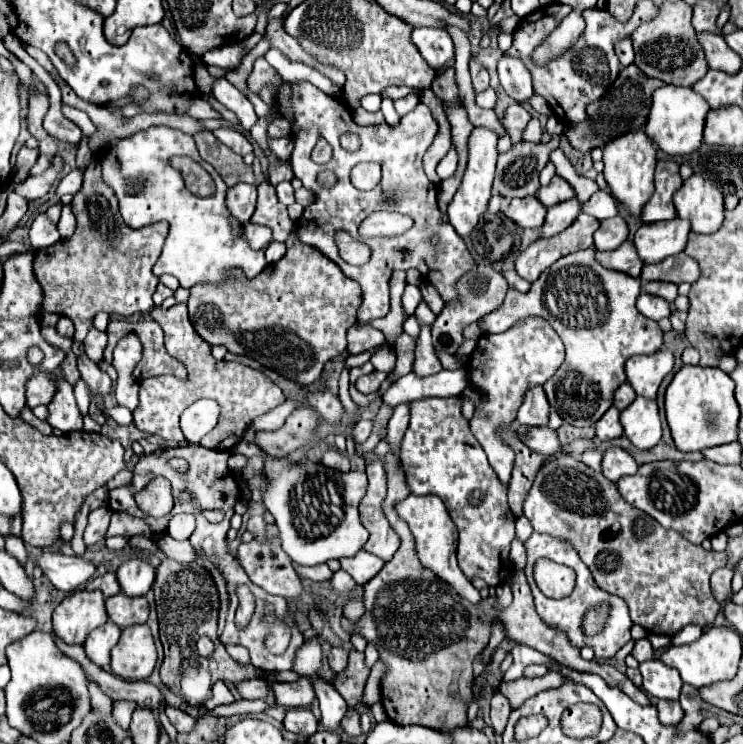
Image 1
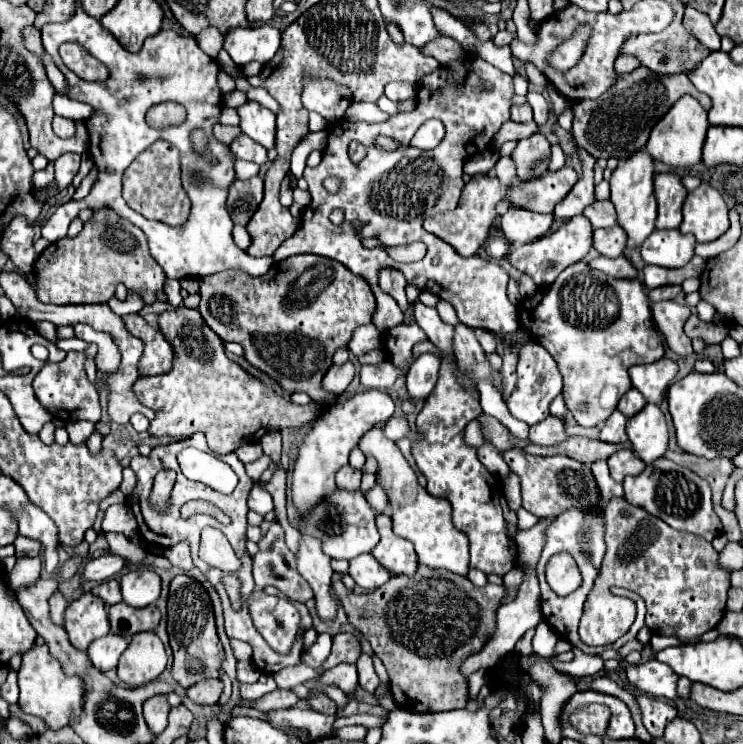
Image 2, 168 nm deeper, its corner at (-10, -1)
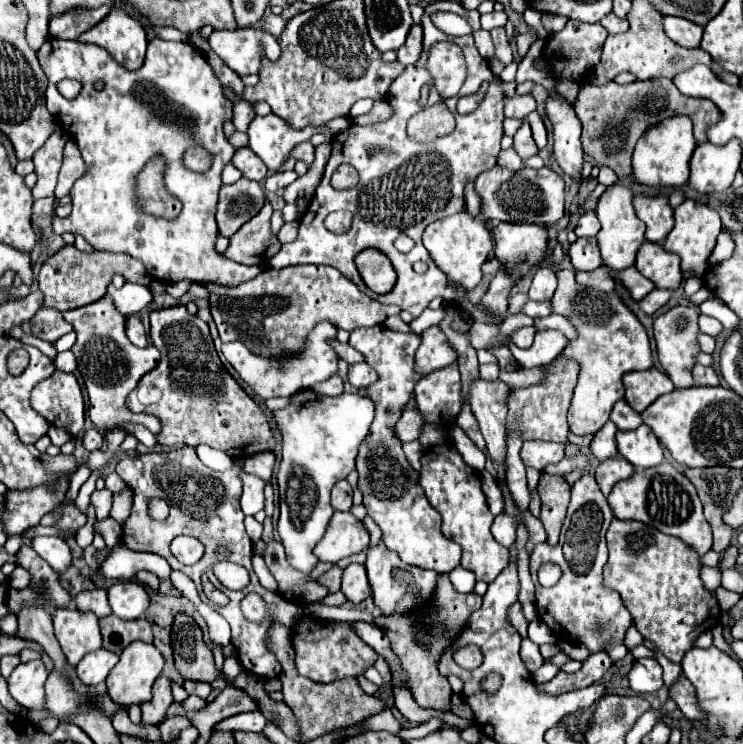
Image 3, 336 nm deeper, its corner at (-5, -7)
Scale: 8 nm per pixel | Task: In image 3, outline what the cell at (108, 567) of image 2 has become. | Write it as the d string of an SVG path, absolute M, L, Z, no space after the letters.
M117 543L113 547L113 551L109 553L109 557L103 561L101 575L105 579L119 579L119 581L123 581L123 579L135 577L135 573L141 571L141 569L151 571L151 573L155 573L161 579L169 577L169 573L171 573L169 563L161 555L131 551L131 549L125 549L125 545Z

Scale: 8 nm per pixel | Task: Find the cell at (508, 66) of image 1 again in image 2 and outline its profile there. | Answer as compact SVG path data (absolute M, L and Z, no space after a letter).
M528 93L528 103L534 109L534 121L536 121L536 125L542 129L548 123L548 117L550 117L550 105L548 105L548 101L544 97L540 97L540 93Z

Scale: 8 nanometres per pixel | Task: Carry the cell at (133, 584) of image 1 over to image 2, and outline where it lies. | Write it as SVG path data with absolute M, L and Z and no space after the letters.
M150 569L128 571L120 579L120 591L130 607L148 607L160 597L160 577Z

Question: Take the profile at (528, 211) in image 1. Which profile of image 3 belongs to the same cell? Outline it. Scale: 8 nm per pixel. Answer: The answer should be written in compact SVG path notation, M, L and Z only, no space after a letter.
M495 223L493 229L495 257L507 267L519 267L525 275L545 259L547 229L543 225Z

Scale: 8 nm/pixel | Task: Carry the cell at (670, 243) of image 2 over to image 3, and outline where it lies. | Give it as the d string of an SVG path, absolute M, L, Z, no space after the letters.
M645 241L637 253L635 267L659 289L677 289L681 283L679 257L675 257L675 253L667 253L661 243Z

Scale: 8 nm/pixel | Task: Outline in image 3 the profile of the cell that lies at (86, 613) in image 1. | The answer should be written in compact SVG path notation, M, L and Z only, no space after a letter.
M63 607L53 613L53 627L55 637L73 667L87 653L101 647L101 629L95 613L83 613L77 607Z

